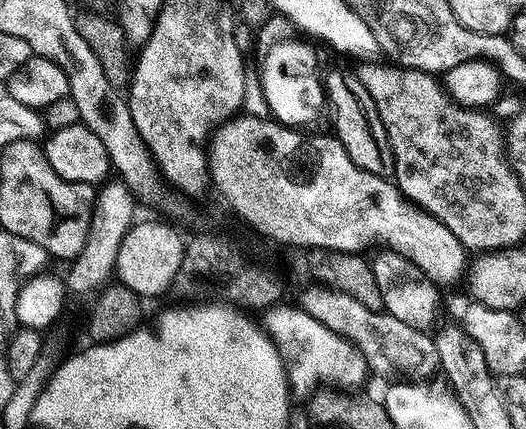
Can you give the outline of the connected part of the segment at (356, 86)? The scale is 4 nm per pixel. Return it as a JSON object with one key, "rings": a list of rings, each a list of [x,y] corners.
{"rings":[[[331,70],[326,71],[325,74],[325,102],[329,107],[329,114],[331,110],[331,118],[335,121],[335,130],[333,130],[334,137],[338,138],[339,143],[345,148],[345,152],[349,152],[349,156],[353,160],[353,164],[357,164],[365,172],[373,172],[378,178],[387,178],[388,176],[394,175],[395,172],[395,161],[393,160],[393,154],[389,148],[389,140],[385,136],[385,126],[381,124],[381,116],[377,116],[377,108],[373,104],[373,96],[369,96],[369,92],[365,92],[365,84],[361,84],[358,73],[352,72],[350,74],[347,70]]]}

